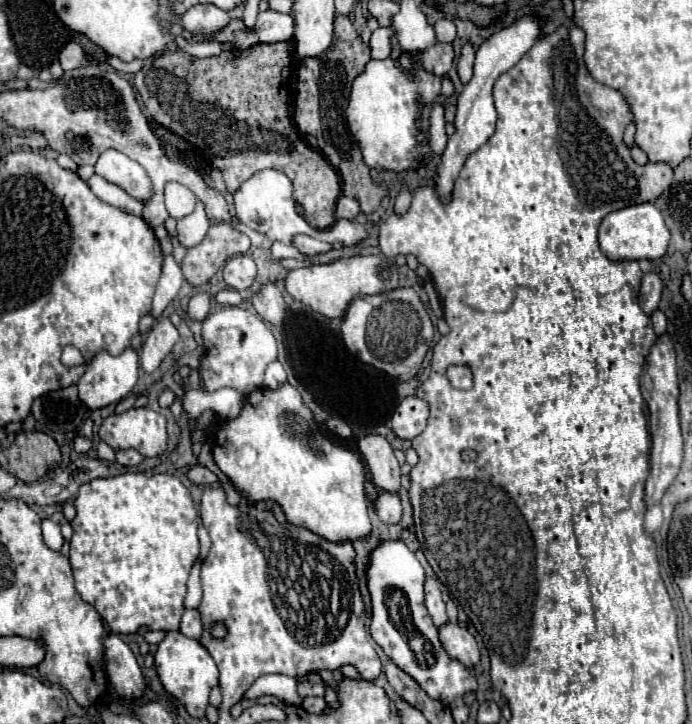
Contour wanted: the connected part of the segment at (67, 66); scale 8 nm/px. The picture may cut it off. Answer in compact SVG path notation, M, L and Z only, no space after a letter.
M70 41L62 51L60 51L60 65L64 71L70 71L70 69L76 69L80 67L84 61L84 51L78 43Z

